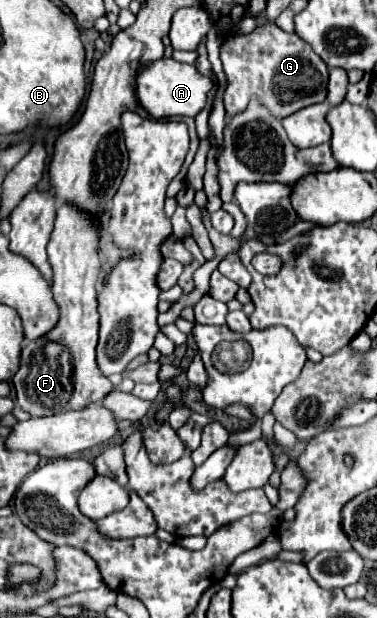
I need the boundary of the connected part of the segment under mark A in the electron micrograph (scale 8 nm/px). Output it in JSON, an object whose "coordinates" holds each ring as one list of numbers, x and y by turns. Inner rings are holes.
{"coordinates":[[158,59,154,65,146,65,142,77,138,77,138,101,156,119,164,117,196,117,206,107,212,81,202,75,194,65,178,63,174,59]]}

